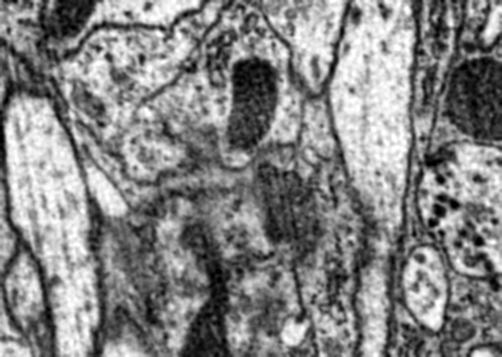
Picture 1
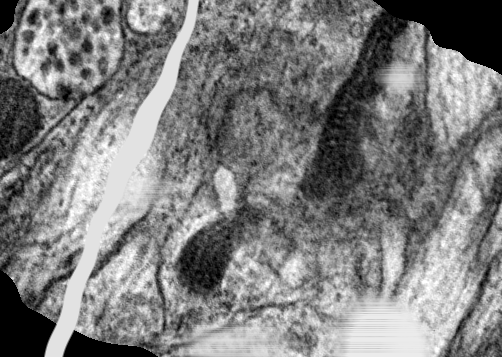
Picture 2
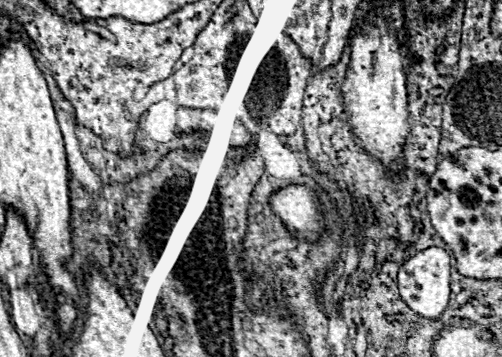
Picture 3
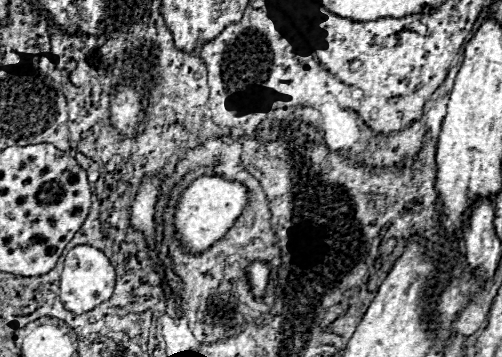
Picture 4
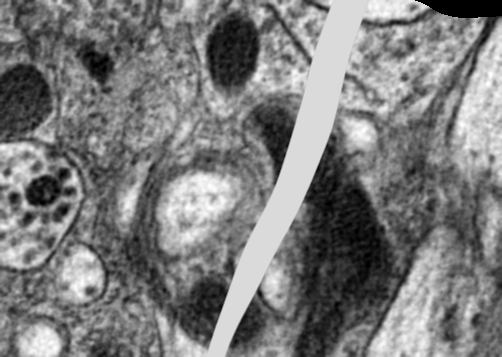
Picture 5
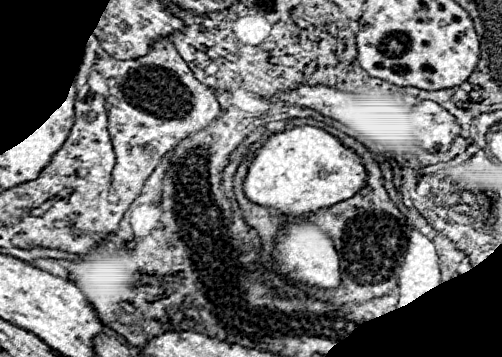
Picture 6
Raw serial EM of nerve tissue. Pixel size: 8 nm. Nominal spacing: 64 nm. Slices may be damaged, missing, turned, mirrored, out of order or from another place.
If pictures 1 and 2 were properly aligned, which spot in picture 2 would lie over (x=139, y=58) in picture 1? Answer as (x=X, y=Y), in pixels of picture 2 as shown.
(x=284, y=341)

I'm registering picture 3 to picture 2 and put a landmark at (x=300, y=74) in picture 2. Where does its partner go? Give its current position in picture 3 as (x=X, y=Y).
(x=279, y=297)

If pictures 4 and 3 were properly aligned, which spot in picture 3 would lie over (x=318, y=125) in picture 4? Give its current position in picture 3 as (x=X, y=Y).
(x=175, y=122)

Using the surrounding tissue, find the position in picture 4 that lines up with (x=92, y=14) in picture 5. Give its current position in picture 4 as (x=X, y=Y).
(x=99, y=17)

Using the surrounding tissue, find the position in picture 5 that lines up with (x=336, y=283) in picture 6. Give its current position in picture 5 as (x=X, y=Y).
(x=284, y=316)

